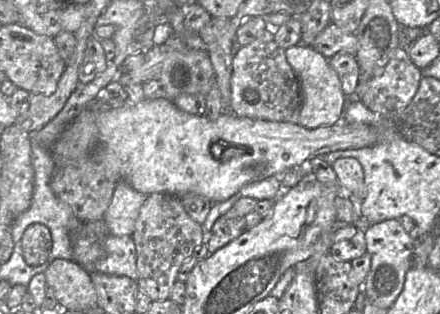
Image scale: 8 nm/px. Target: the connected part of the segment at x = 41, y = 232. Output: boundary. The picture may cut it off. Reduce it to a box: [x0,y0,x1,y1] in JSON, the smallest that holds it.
[21,223,52,266]

